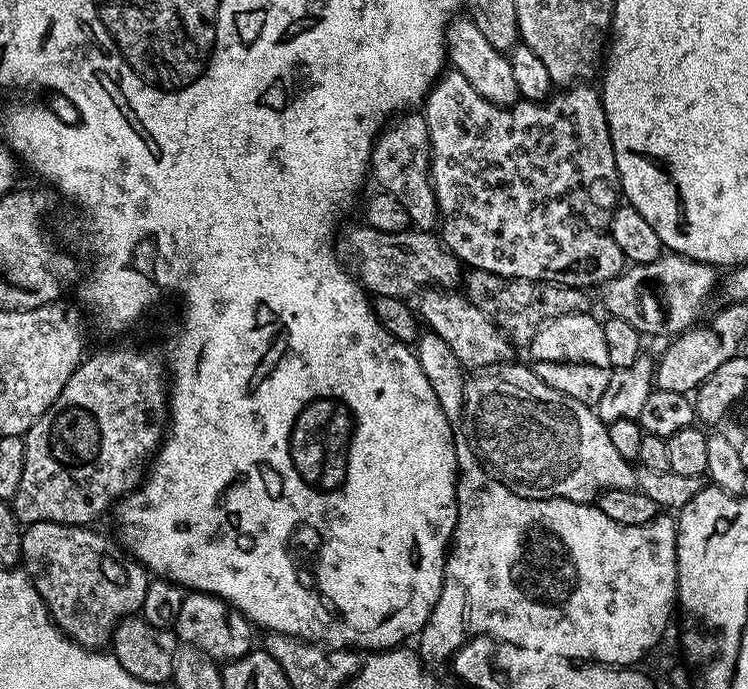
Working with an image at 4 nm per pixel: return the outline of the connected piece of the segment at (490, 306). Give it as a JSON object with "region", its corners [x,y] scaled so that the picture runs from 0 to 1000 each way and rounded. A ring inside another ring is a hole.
{"region":[[[631,392],[624,396],[623,428],[639,450],[644,450],[658,464],[662,464],[674,486],[690,502],[710,499],[719,479],[734,470],[741,462],[751,462],[757,456],[774,453],[790,454],[791,435],[779,418],[742,412],[734,406],[705,406],[703,403],[682,403],[662,401],[659,395]]]}

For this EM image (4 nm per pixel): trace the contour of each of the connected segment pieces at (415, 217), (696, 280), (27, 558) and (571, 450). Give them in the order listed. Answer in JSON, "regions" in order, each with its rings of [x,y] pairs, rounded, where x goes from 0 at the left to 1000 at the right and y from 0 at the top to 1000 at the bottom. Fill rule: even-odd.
{"regions":[[[[540,165],[533,170],[535,174],[528,180],[528,177],[520,179],[517,184],[509,190],[508,196],[503,199],[503,209],[497,213],[497,237],[495,239],[496,254],[500,257],[503,254],[503,261],[508,266],[507,271],[512,277],[520,279],[527,286],[532,287],[533,293],[537,293],[537,298],[543,302],[543,308],[547,311],[549,324],[555,327],[557,332],[561,334],[578,334],[584,329],[587,316],[588,316],[588,300],[583,292],[583,277],[578,273],[578,253],[575,248],[575,228],[578,225],[578,206],[575,203],[575,189],[572,187],[572,180],[568,177],[566,167],[556,165],[556,168],[545,168],[551,165]]],[[[884,369],[868,383],[846,383],[836,388],[828,401],[820,406],[811,406],[805,414],[809,454],[813,459],[825,459],[837,467],[842,467],[842,473],[848,473],[862,489],[882,486],[902,491],[909,483],[918,482],[932,469],[933,460],[930,457],[934,456],[936,446],[945,438],[952,417],[960,412],[957,395],[959,390],[951,383],[940,383],[932,377],[924,377],[920,372],[905,372],[902,369]],[[882,435],[888,440],[888,464],[882,464]]],[[[45,758],[28,771],[29,798],[27,819],[37,832],[45,856],[59,869],[59,877],[70,894],[70,903],[83,913],[100,935],[119,943],[134,943],[150,926],[156,906],[171,894],[186,890],[193,881],[199,832],[191,819],[176,811],[148,776],[138,778],[127,772],[127,765],[78,758]]],[[[675,525],[638,538],[624,547],[620,559],[619,620],[631,655],[648,682],[687,717],[710,726],[766,726],[779,731],[813,710],[849,710],[850,679],[813,642],[813,617],[795,597],[773,583],[773,578],[762,578],[762,572],[751,572],[751,566],[741,566],[741,560],[730,560],[705,527],[690,527]]]]}

